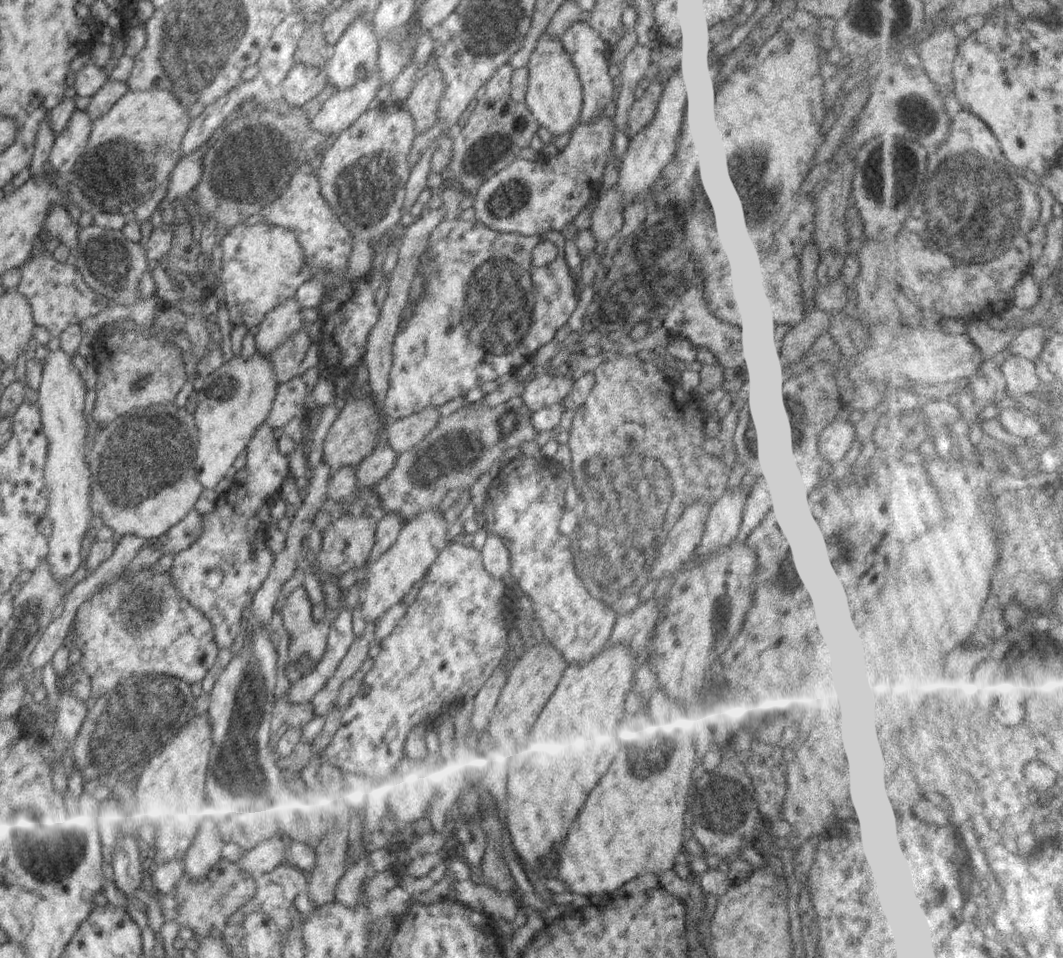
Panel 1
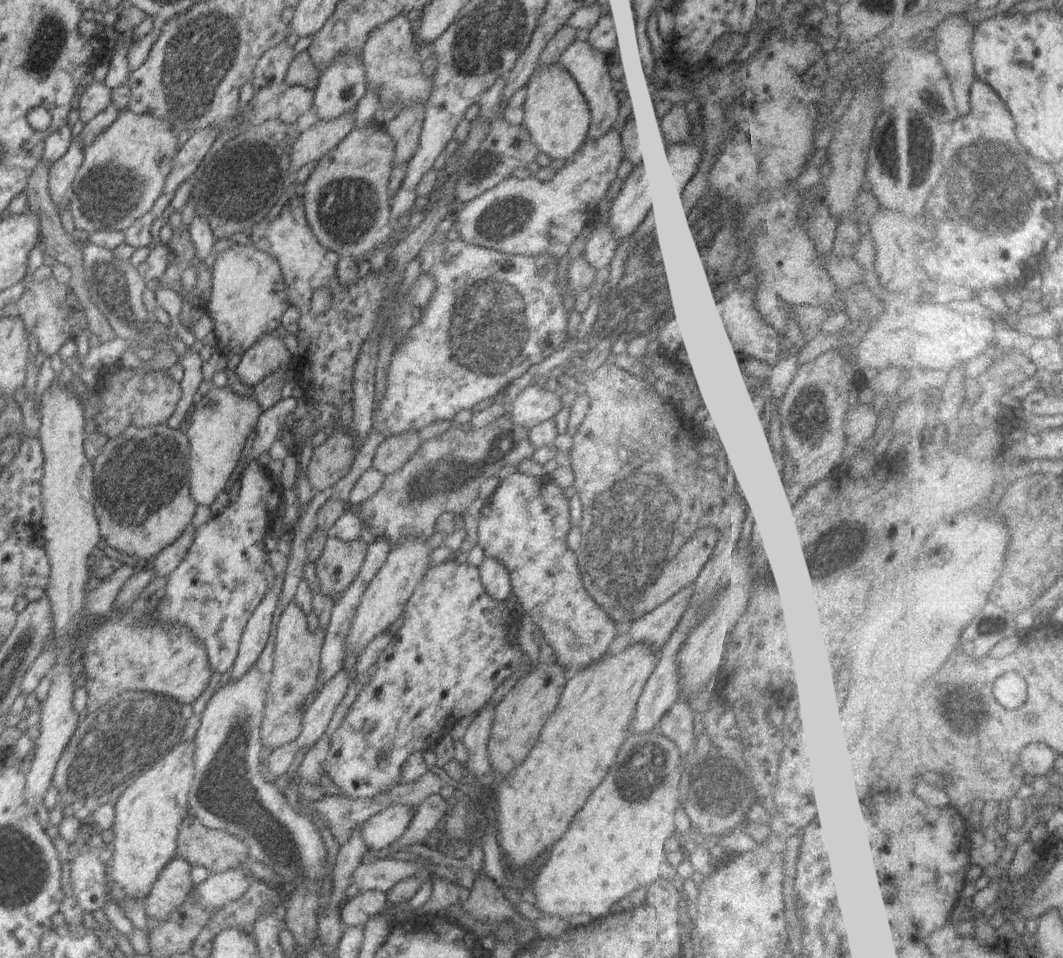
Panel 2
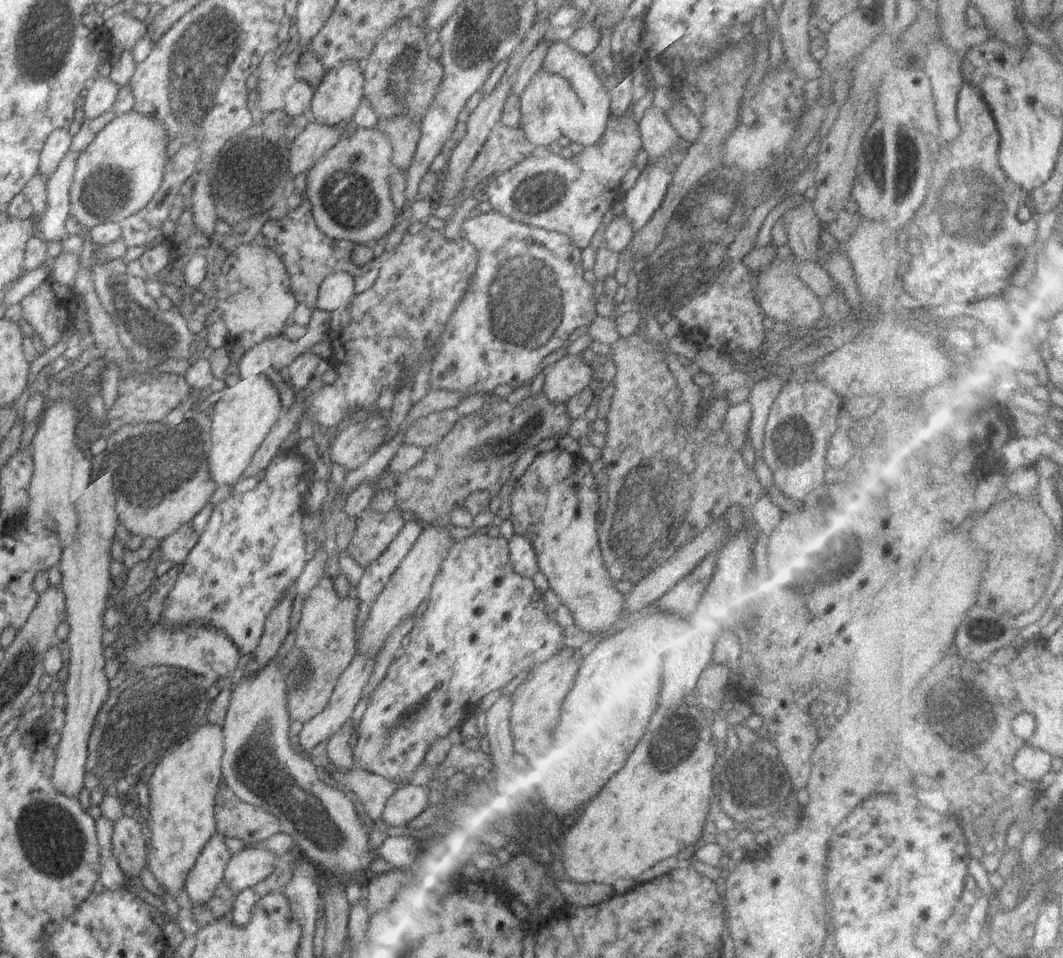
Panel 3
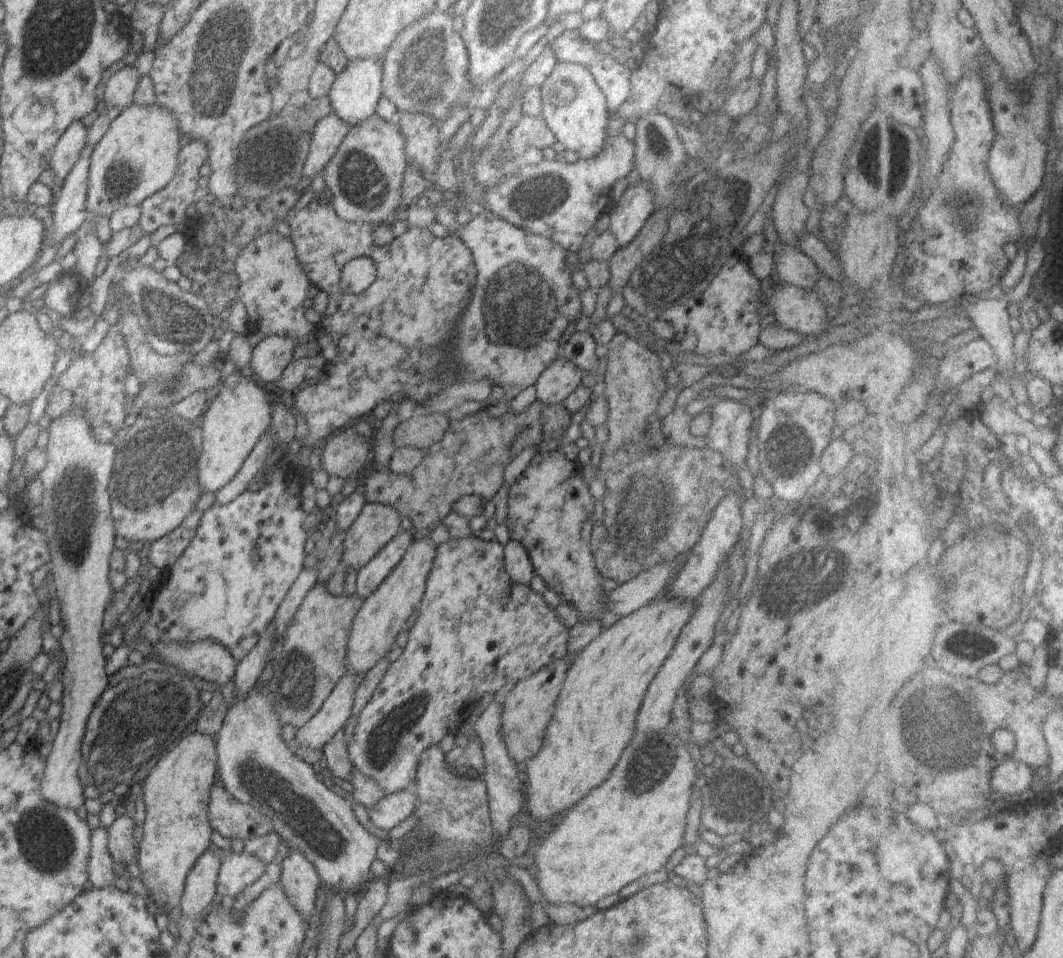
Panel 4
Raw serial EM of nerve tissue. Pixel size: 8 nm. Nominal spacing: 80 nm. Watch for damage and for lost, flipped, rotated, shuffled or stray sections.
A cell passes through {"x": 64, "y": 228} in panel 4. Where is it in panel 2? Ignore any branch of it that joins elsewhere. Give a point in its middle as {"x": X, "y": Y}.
{"x": 62, "y": 176}

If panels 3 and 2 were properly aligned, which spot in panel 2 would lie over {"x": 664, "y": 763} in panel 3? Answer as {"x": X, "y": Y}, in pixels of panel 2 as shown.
{"x": 628, "y": 799}

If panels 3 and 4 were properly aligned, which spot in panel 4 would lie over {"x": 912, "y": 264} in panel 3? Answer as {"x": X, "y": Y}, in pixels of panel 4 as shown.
{"x": 906, "y": 266}

